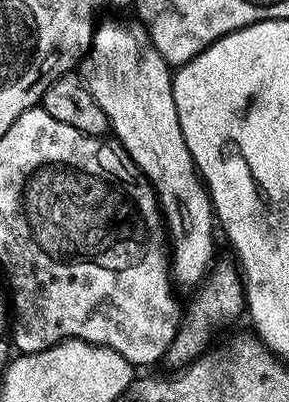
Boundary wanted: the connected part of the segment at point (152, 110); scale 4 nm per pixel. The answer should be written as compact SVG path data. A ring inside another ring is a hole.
M111 24L103 40L92 39L87 55L81 61L81 75L97 106L105 110L113 136L115 132L114 139L143 171L143 176L155 190L169 237L169 271L174 283L198 285L217 256L217 221L207 185L195 169L189 146L185 146L185 138L181 134L171 85L172 69L163 61L161 54L157 54L142 27Z

